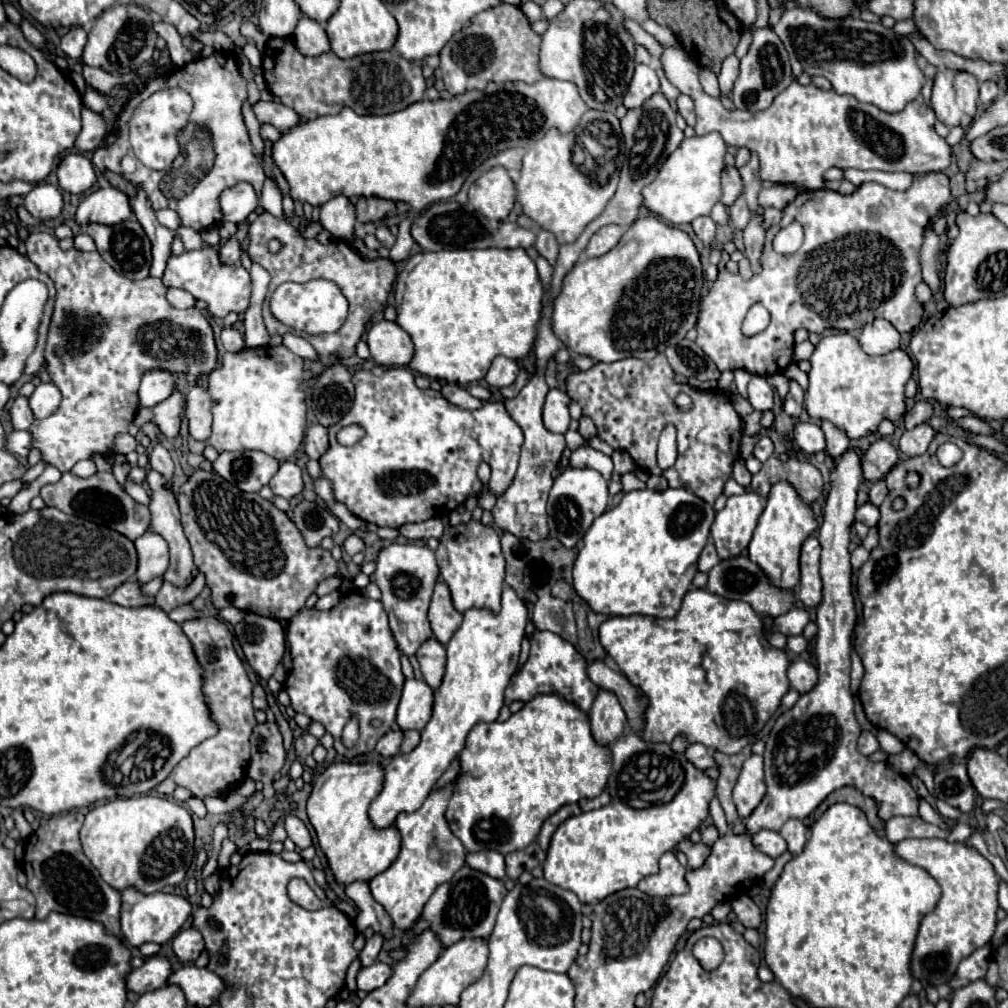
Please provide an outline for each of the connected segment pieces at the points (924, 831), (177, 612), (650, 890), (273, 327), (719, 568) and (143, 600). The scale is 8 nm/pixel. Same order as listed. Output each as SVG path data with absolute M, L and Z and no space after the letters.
M895 816L885 822L885 834L889 842L897 844L905 838L947 838L949 830L941 830L933 824L927 824L921 818Z
M185 604L185 606L179 606L179 608L175 608L173 612L169 612L169 618L171 618L173 622L181 624L181 622L185 622L185 620L189 620L189 618L197 616L197 614L199 614L199 612L195 612L189 604Z
M665 852L659 860L661 870L653 876L645 876L637 888L649 896L671 896L671 894L685 894L685 868L679 864L673 852Z
M263 306L263 320L265 320L265 328L267 328L267 332L269 332L269 334L285 334L285 332L295 332L293 328L285 326L283 322L279 322L279 320L271 314L271 310L265 310L265 306Z
M735 556L735 558L727 558L727 560L721 560L717 566L713 566L709 572L709 584L707 584L707 590L721 596L721 598L727 598L727 600L743 600L747 604L751 604L751 608L761 616L771 616L771 618L777 618L781 614L785 614L791 606L793 606L793 592L781 592L779 588L771 586L767 576L763 574L763 570L753 564L747 556Z
M123 582L121 586L115 588L113 594L109 594L107 600L113 604L119 604L119 606L145 606L145 604L153 602L153 598L141 596L139 582Z

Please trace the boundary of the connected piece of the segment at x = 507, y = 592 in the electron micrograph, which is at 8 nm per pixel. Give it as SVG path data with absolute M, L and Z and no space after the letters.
M513 588L503 590L503 606L497 616L489 610L469 610L453 638L447 642L447 662L441 686L433 692L433 714L421 730L421 742L409 754L397 754L383 766L383 790L369 806L375 828L393 826L397 814L415 812L433 790L437 778L449 768L465 744L467 732L481 722L495 722L503 706L503 692L513 668L519 664L521 640L527 624L525 602Z

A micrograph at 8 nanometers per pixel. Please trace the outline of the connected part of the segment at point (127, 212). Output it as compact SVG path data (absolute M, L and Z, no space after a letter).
M97 188L91 194L87 194L77 208L75 222L85 228L89 224L103 224L103 226L115 226L123 220L127 220L133 214L129 206L129 198L119 192L117 188Z

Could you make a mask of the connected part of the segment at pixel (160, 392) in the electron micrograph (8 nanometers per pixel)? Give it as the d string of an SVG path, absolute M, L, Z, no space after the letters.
M145 372L139 386L139 406L153 408L173 392L173 376L169 372Z

